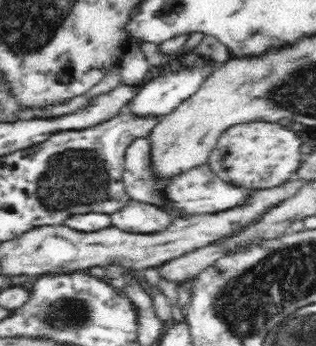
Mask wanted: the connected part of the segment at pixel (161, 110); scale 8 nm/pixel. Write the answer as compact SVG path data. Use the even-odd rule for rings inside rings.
M214 64L196 68L178 68L169 75L160 75L144 86L138 87L135 95L121 111L138 118L159 118L174 112L192 94L196 94L211 75Z

